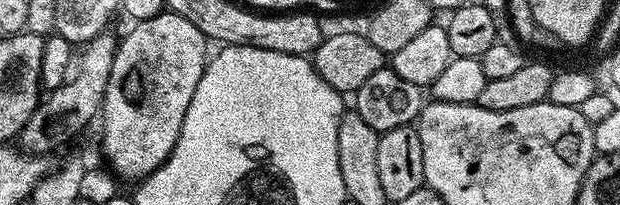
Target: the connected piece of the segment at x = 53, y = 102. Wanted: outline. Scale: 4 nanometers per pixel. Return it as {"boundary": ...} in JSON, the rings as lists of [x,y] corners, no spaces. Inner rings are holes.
{"boundary":[[[107,30],[96,34],[96,38],[87,42],[81,49],[72,78],[67,79],[65,84],[61,84],[39,103],[38,109],[30,115],[28,122],[19,132],[18,146],[21,151],[27,155],[46,156],[68,138],[84,131],[89,126],[90,119],[94,115],[95,119],[101,113],[102,99],[108,86],[108,74],[112,74],[112,62],[118,49],[119,37],[113,36],[112,32]]]}

